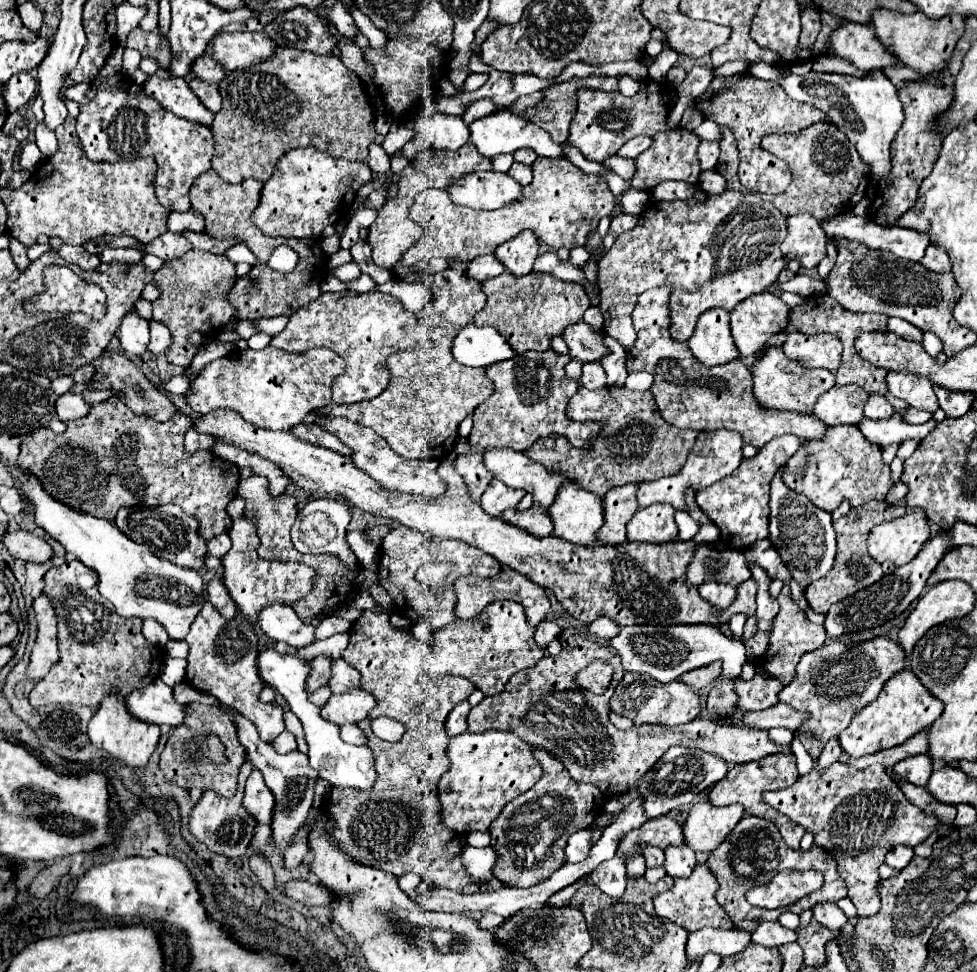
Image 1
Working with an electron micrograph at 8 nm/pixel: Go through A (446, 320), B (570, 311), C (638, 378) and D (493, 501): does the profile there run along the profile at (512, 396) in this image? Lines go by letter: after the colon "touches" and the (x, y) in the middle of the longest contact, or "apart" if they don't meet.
A: touches (488, 395)
B: touches (533, 350)
C: apart
D: touches (485, 490)

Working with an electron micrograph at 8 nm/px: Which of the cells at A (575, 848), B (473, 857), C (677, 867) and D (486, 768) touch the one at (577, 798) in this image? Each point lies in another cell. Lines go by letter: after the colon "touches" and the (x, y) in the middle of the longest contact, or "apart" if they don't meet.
A: touches (568, 839)
B: touches (498, 858)
C: apart
D: touches (524, 791)

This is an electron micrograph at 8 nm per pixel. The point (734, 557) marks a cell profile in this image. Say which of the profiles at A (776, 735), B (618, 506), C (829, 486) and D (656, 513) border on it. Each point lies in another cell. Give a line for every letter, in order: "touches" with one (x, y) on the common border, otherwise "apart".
A: apart
B: apart
C: apart
D: apart

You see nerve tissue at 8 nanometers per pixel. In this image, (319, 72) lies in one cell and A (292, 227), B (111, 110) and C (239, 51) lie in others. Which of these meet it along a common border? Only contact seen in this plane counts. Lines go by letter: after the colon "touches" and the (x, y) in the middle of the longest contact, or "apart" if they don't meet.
A: touches (317, 149)
B: touches (213, 146)
C: touches (253, 64)

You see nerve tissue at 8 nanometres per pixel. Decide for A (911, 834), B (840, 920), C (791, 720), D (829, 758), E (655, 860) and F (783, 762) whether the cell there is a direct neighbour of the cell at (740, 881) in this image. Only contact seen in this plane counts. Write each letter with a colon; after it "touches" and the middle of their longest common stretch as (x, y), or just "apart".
A: touches (836, 866)
B: touches (824, 903)
C: apart
D: apart
E: apart
F: touches (771, 823)

